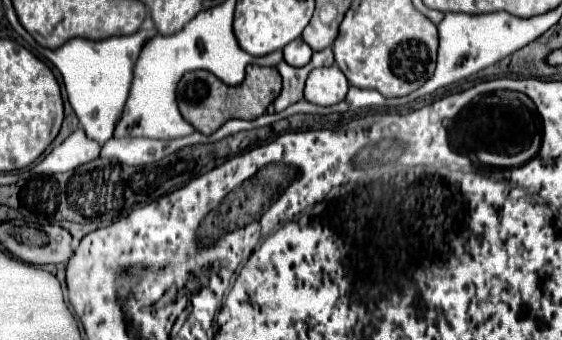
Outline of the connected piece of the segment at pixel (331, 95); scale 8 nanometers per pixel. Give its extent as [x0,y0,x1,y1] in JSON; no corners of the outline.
[305,65,349,105]

